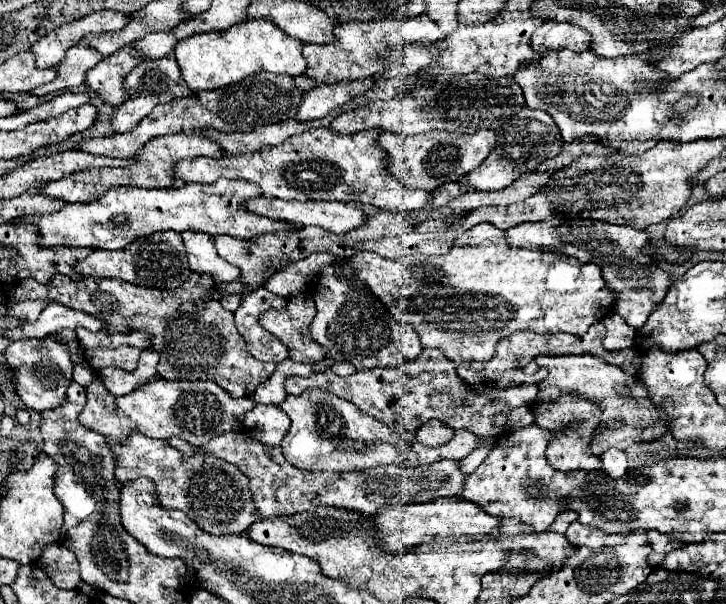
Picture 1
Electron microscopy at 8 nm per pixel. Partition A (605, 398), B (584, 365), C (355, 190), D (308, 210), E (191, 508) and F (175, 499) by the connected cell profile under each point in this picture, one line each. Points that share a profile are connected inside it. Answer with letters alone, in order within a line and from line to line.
A B
C
D
E F

